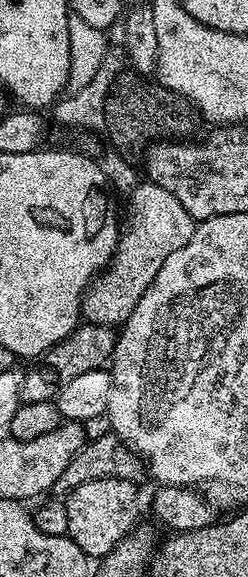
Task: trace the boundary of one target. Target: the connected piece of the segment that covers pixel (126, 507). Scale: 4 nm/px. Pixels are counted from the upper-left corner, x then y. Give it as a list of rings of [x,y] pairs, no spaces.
[[[100,478],[86,481],[69,490],[63,502],[68,526],[66,535],[89,557],[103,557],[110,553],[114,545],[124,539],[138,523],[138,487],[128,479]]]

